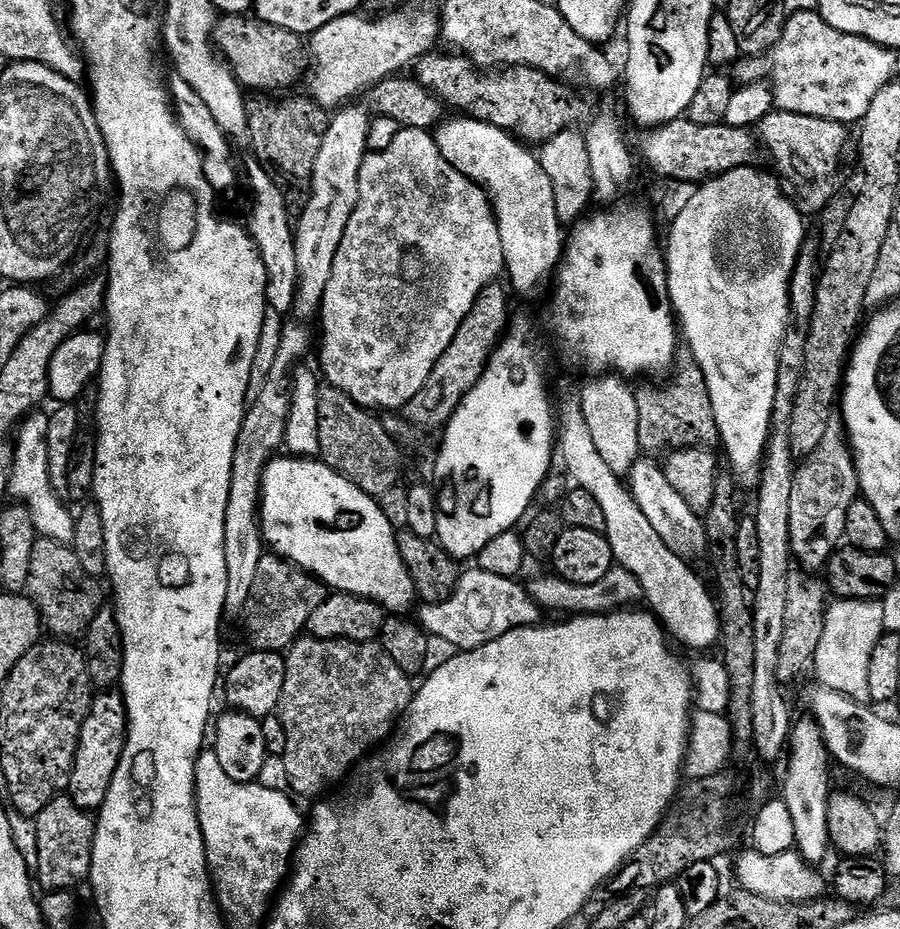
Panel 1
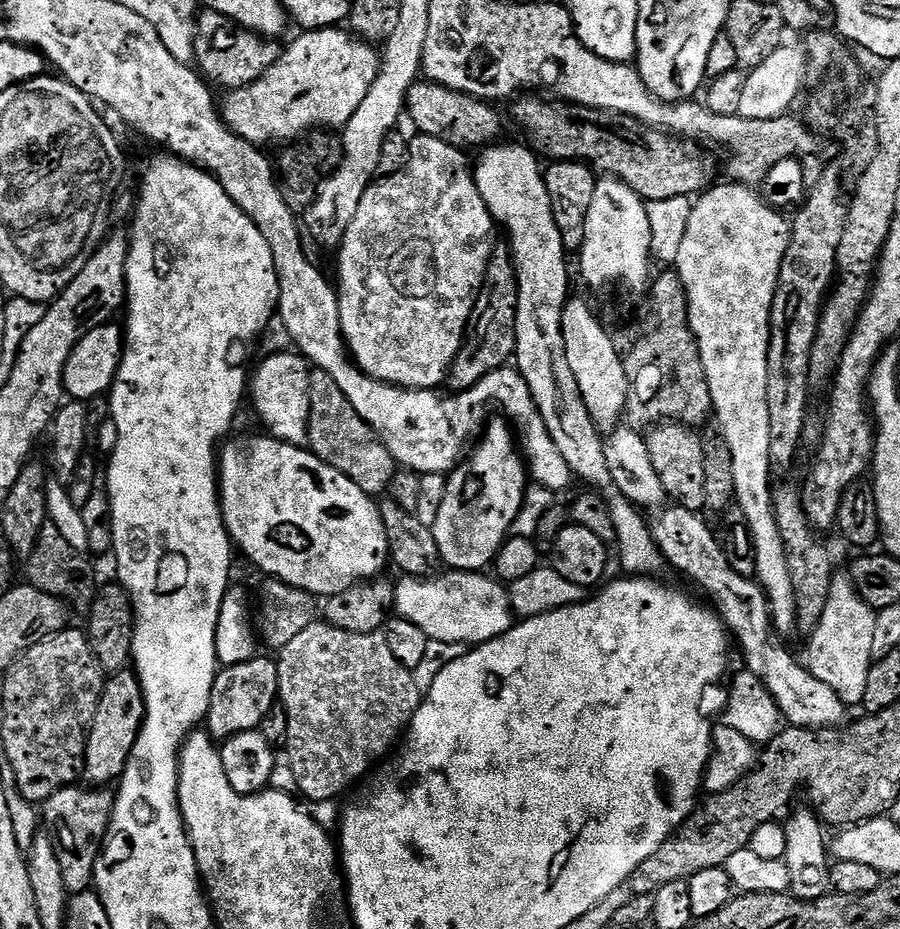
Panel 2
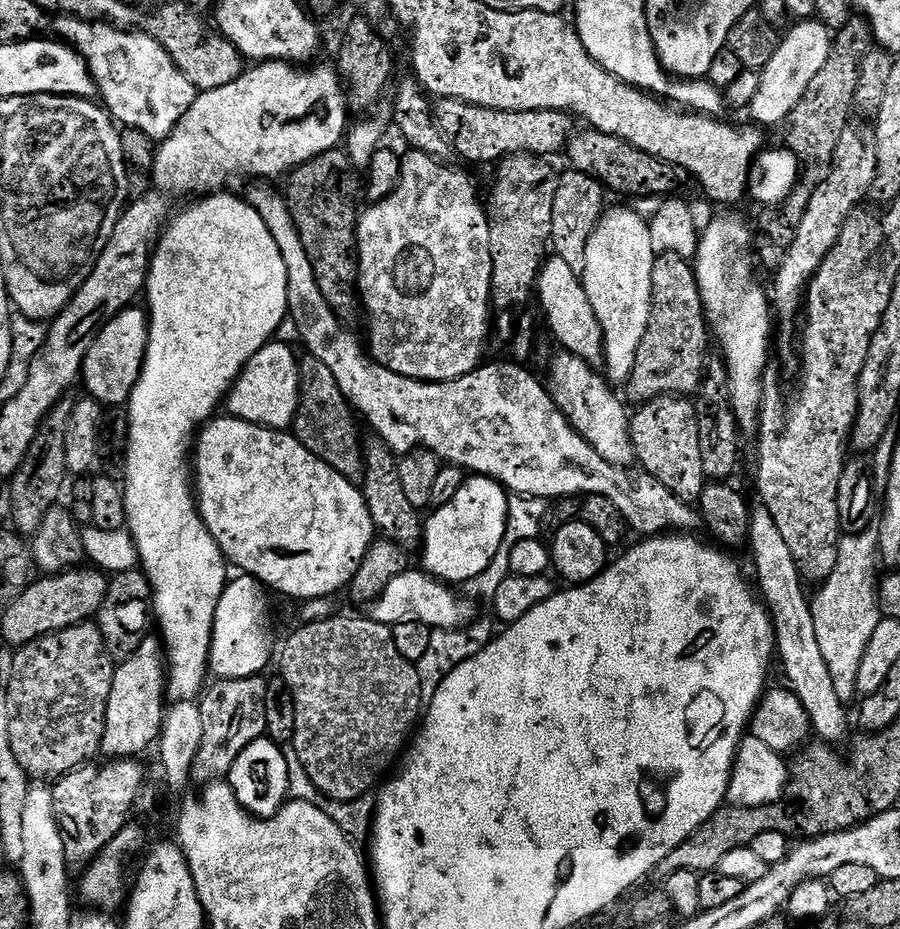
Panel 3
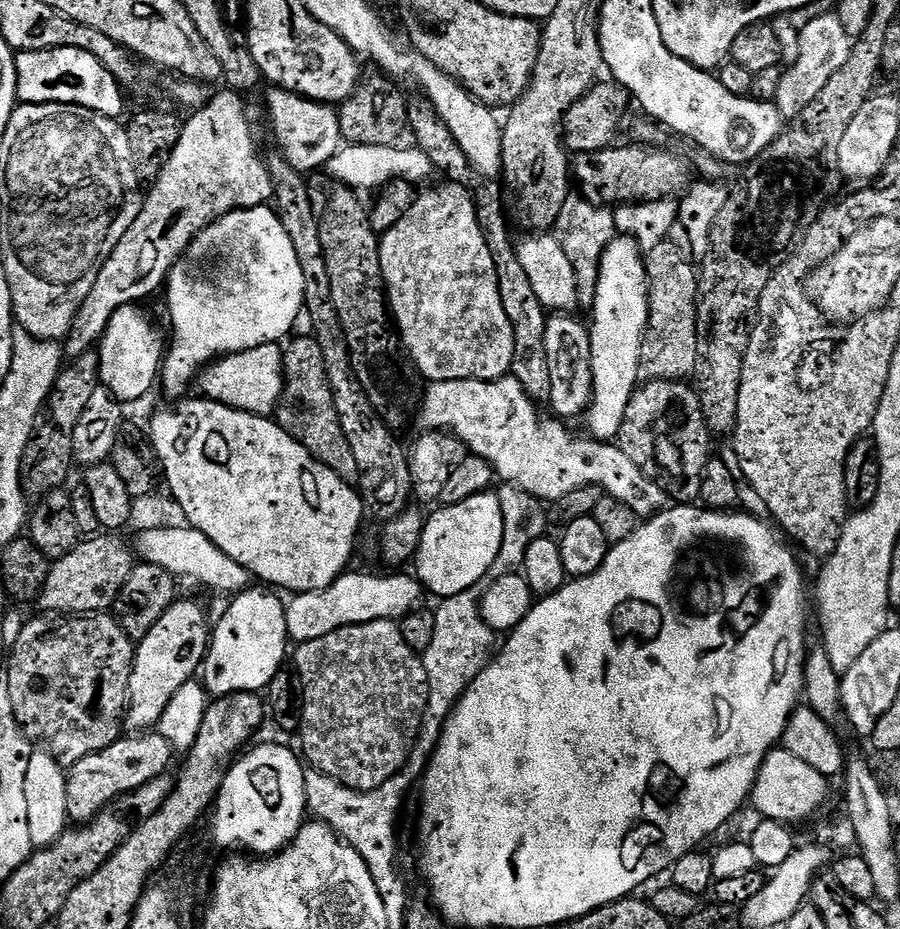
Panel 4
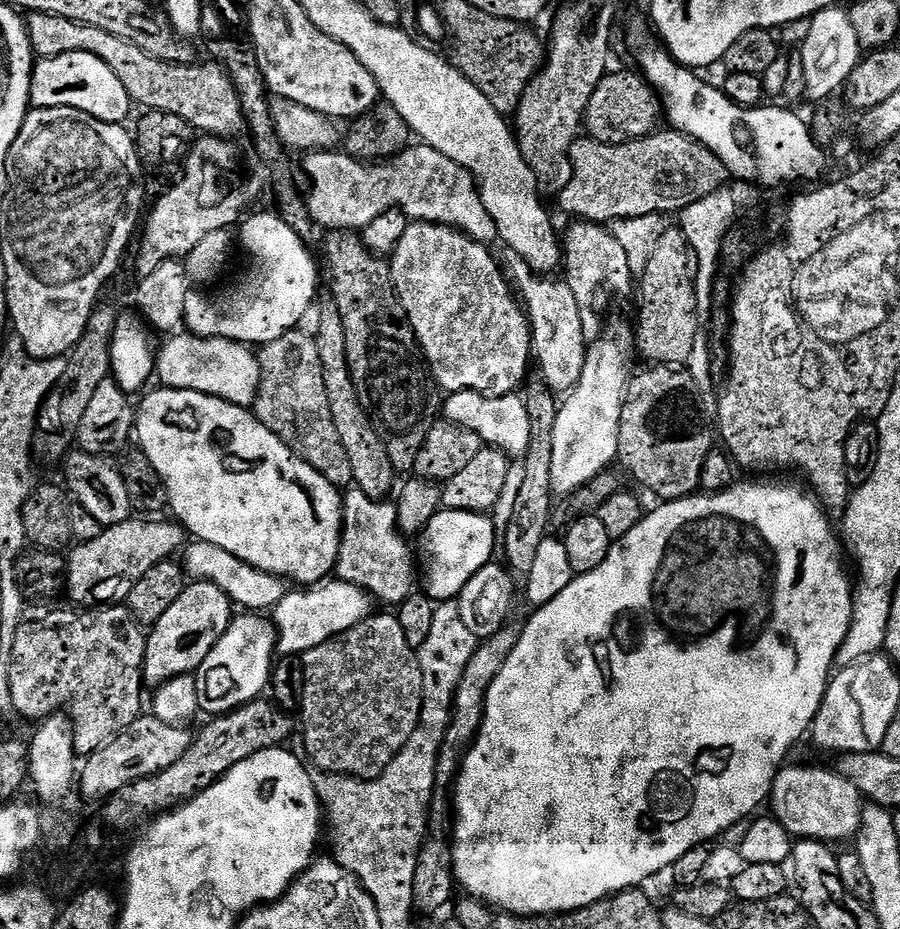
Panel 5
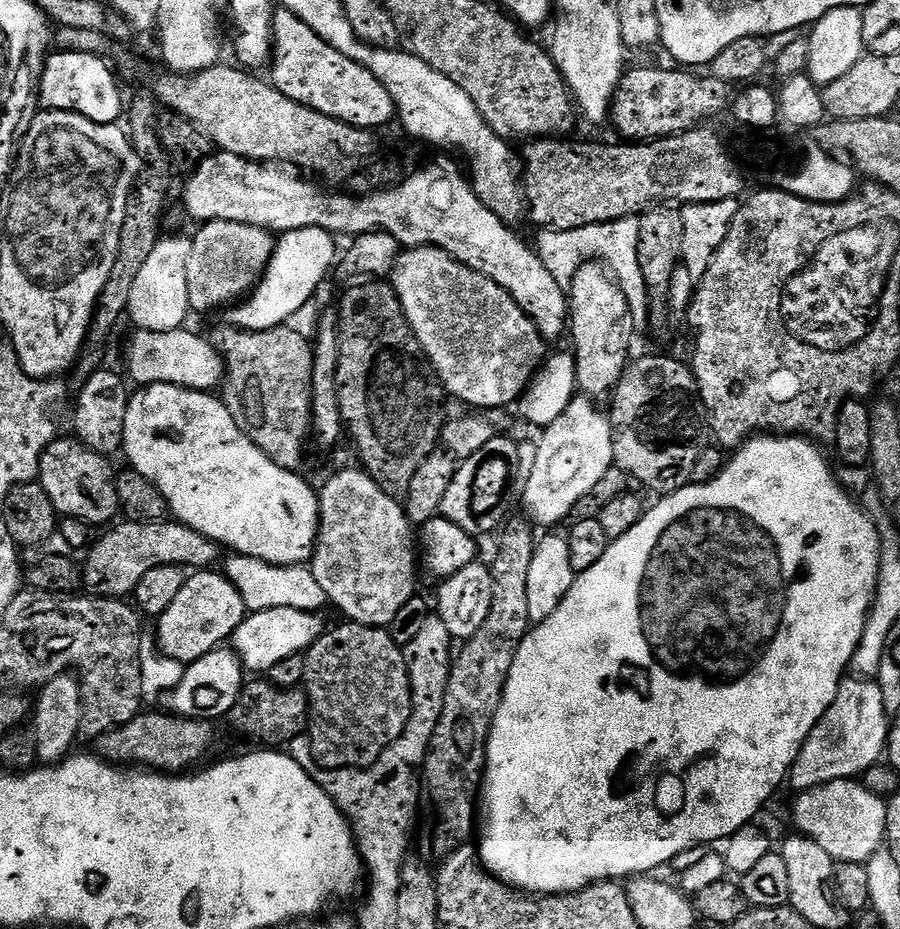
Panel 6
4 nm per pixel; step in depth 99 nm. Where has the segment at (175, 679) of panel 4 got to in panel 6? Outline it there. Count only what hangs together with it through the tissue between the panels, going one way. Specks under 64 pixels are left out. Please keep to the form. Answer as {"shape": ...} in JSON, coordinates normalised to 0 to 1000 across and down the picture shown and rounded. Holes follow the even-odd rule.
{"shape":[[[218,614],[212,617],[198,638],[198,644],[176,664],[171,685],[177,700],[202,716],[211,716],[229,704],[241,701],[271,668],[273,656],[264,635],[252,620],[240,614]]]}

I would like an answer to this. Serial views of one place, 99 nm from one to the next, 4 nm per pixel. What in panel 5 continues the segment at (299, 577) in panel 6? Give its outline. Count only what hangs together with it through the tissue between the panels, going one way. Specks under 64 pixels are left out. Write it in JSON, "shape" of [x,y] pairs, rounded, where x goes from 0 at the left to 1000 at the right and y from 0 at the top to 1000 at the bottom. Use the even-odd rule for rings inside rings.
{"shape":[[[218,581],[203,591],[203,598],[202,610],[214,625],[228,624],[242,631],[253,640],[253,645],[258,647],[259,651],[267,653],[268,650],[271,653],[268,656],[274,657],[277,660],[292,660],[294,658],[292,654],[306,656],[307,649],[318,639],[317,625],[312,624],[310,620],[301,620],[299,616],[292,616],[269,605],[260,596],[247,592],[247,588],[238,588],[228,581]]]}

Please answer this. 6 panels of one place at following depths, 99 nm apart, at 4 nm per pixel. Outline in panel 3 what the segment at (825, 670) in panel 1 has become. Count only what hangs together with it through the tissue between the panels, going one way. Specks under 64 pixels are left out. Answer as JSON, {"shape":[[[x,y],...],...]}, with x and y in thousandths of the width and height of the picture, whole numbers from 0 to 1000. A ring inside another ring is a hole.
{"shape":[[[957,573],[939,576],[933,582],[927,614],[920,619],[920,623],[910,630],[911,638],[907,643],[902,642],[900,646],[909,695],[912,696],[913,708],[921,719],[927,742],[936,751],[952,748],[951,731],[954,718],[958,717],[958,704],[962,704],[962,695],[967,695],[967,687],[971,687],[971,678],[976,678],[976,670],[980,666],[973,606],[976,606],[976,598],[969,595],[969,577],[959,577]]]}

